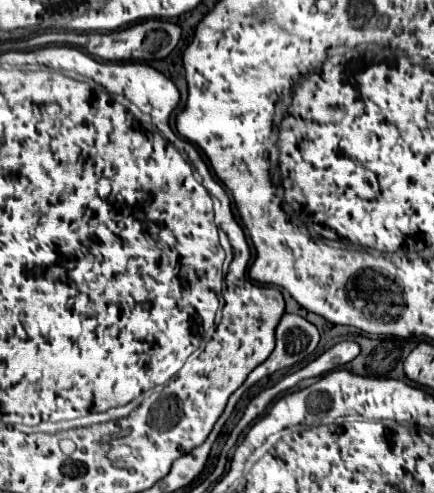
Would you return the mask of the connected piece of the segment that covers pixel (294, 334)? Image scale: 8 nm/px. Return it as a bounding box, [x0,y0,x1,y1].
[246,313,320,381]

